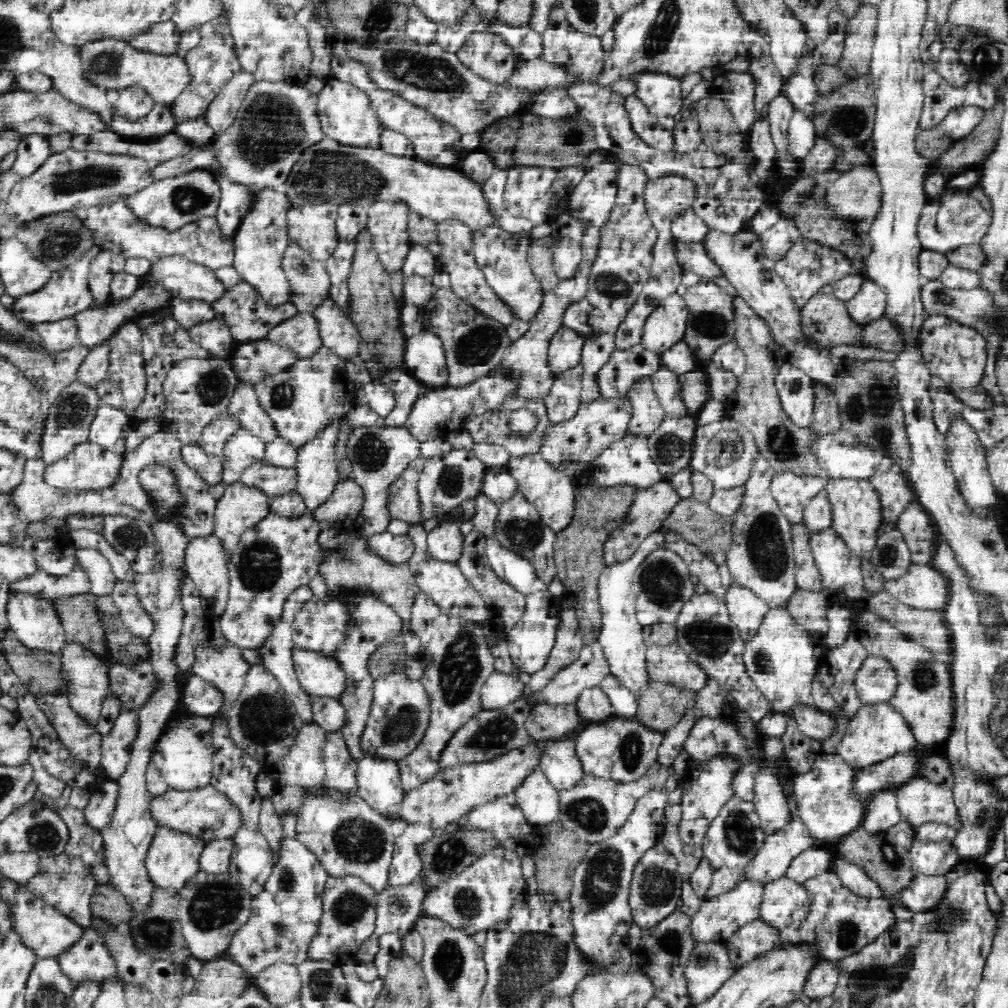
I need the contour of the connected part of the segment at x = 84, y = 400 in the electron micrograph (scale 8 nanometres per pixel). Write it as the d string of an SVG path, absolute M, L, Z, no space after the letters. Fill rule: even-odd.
M78 382L66 387L58 398L51 402L45 416L45 427L39 434L41 438L40 459L45 466L56 464L58 460L74 453L79 445L88 442L89 428L99 403L97 390L80 387Z

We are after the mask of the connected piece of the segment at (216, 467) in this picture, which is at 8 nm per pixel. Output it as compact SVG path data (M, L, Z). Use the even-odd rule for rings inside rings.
M183 445L183 461L196 472L208 486L218 486L222 482L223 461L208 455L195 445Z

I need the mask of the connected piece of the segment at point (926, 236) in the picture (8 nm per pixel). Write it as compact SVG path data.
M979 187L949 189L940 202L926 203L917 222L916 234L924 250L945 253L957 246L978 243L990 222L991 212Z

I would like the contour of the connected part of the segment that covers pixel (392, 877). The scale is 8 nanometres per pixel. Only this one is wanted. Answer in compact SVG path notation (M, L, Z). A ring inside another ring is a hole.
M408 823L398 838L394 838L394 852L389 866L387 886L406 886L419 878L421 863L418 846L436 834L428 824Z

